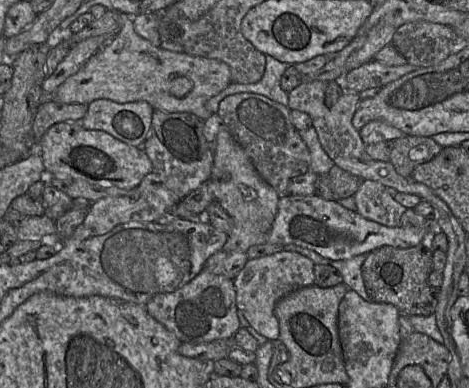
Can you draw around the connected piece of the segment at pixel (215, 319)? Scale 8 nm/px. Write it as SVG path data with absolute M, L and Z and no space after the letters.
M206 267L190 282L170 293L155 295L147 304L147 312L183 343L207 343L232 339L241 328L236 305L236 289L231 279L210 272Z

